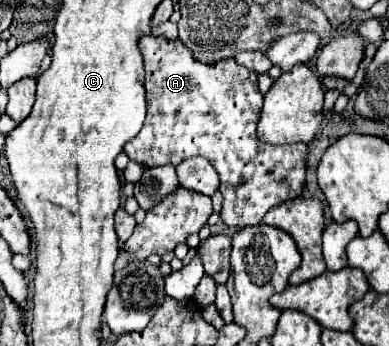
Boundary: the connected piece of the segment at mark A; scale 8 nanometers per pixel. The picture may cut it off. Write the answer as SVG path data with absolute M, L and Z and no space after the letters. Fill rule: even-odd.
M144 36L140 38L140 50L142 50L142 56L144 56L144 68L146 68L146 98L148 98L148 116L146 116L146 122L142 126L142 130L138 132L138 136L134 136L126 146L124 146L124 152L130 156L130 160L134 162L140 162L142 166L164 166L164 164L172 164L172 166L178 166L182 160L186 158L192 158L192 156L202 156L206 160L210 160L210 164L216 168L218 176L220 176L220 192L224 196L224 202L222 202L222 210L220 210L220 216L224 220L226 226L234 226L234 228L246 228L246 226L254 226L254 224L260 224L264 214L272 208L272 206L278 206L280 202L288 200L288 198L294 198L294 196L302 196L304 192L304 182L306 182L306 158L308 158L308 146L272 146L272 144L266 144L262 140L258 140L256 136L256 124L258 124L258 118L260 118L260 110L262 110L262 102L264 102L264 96L262 92L258 90L258 74L256 72L250 72L246 70L244 66L238 66L232 58L228 60L220 60L216 64L202 64L198 60L194 60L192 56L192 50L188 50L180 40L168 40L164 36Z

